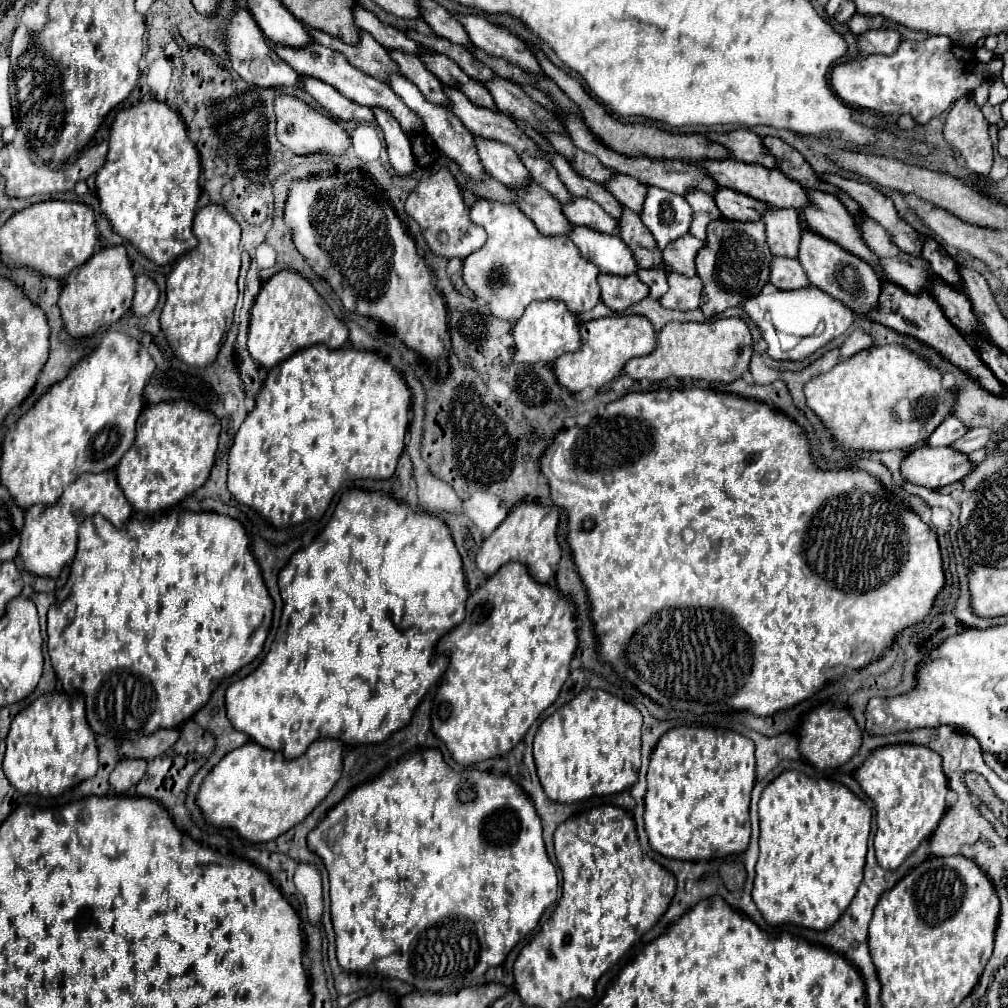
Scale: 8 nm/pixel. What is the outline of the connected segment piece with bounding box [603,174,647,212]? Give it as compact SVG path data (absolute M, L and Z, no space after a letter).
M615 174L615 178L611 178L611 182L605 182L603 186L607 186L607 190L611 190L611 194L615 194L617 202L629 210L639 212L647 186L641 182L635 182L635 178L625 176L625 174Z

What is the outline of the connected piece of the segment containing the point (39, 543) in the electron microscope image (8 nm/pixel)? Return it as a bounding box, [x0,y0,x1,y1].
[19,470,133,578]

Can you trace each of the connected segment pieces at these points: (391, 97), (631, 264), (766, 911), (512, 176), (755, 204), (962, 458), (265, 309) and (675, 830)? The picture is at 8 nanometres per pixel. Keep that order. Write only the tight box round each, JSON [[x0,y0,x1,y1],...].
[[273,42,421,134],[567,226,637,276],[753,770,871,930],[475,136,529,188],[713,188,767,220],[901,446,975,490],[247,270,347,370],[643,728,755,860]]

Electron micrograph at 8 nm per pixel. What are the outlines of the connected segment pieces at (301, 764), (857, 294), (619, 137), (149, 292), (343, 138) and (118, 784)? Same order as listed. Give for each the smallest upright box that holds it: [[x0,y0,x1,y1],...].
[[197,738,345,842],[797,230,879,316],[527,44,727,162],[131,274,159,318],[273,94,349,154],[109,758,147,792]]

